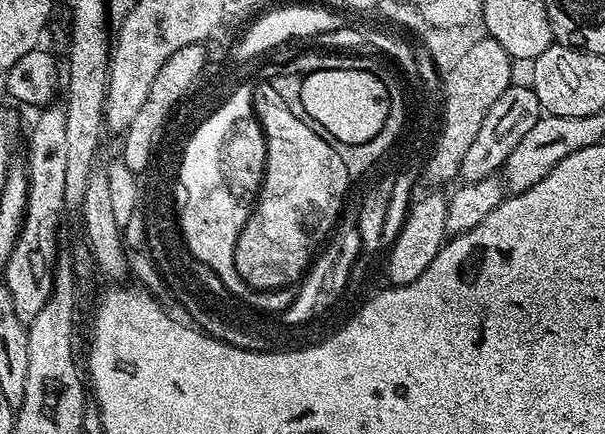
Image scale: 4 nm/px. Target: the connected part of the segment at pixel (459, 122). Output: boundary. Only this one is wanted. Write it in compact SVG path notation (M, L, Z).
M484 35L449 65L447 79L441 85L448 92L446 129L435 160L431 161L428 186L443 187L439 185L446 181L454 182L459 177L461 159L465 159L465 151L469 151L469 146L473 144L485 115L489 115L489 107L493 107L496 99L512 86L512 60L501 43Z

